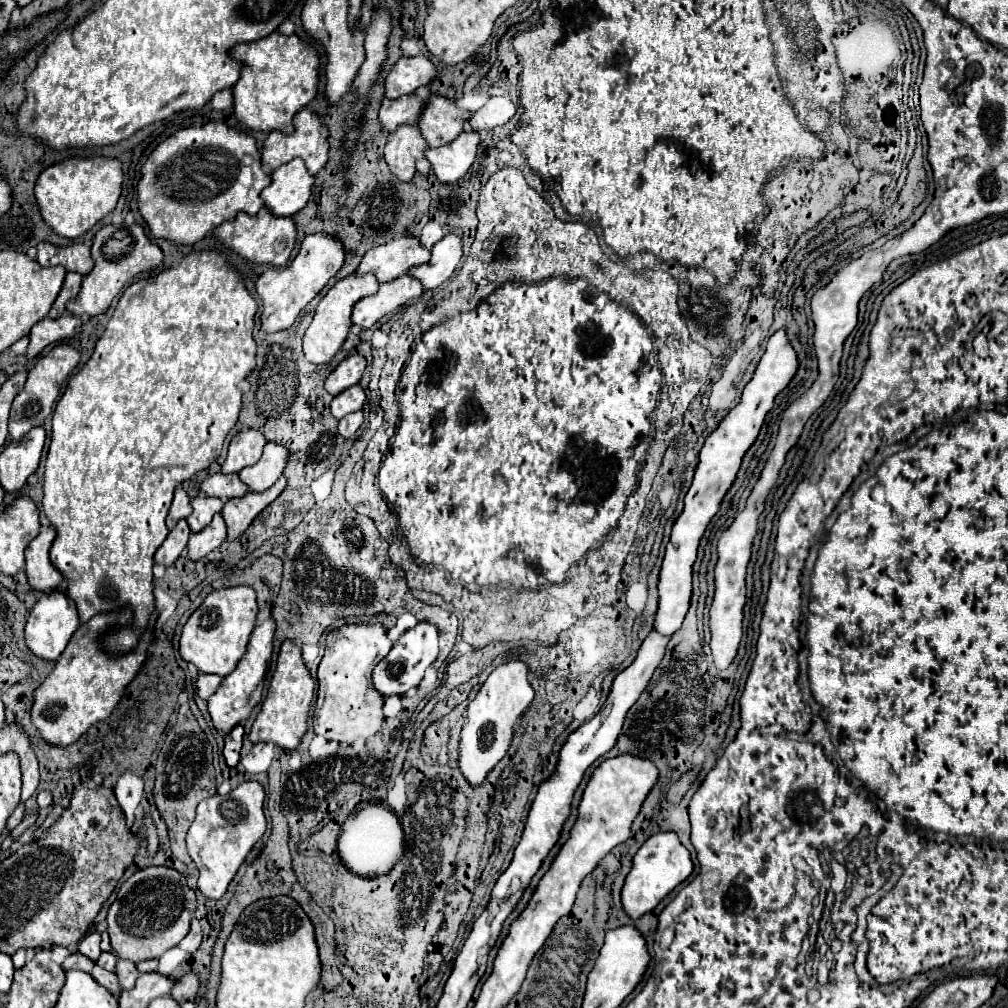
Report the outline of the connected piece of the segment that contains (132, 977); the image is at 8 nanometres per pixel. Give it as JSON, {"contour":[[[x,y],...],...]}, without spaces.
{"contour":[[[118,960],[116,964],[116,976],[118,976],[118,982],[120,982],[120,988],[122,990],[130,990],[136,982],[136,978],[140,976],[140,972],[136,970],[134,962],[128,962],[128,960]]]}

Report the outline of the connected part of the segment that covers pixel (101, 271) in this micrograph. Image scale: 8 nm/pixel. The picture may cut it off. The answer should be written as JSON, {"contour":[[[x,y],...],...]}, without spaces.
{"contour":[[[106,224],[102,226],[96,236],[94,236],[94,244],[92,244],[92,258],[94,258],[94,268],[92,272],[88,272],[84,276],[82,288],[78,292],[76,298],[72,298],[66,308],[70,314],[74,316],[98,316],[102,312],[108,310],[108,306],[112,304],[112,300],[118,296],[118,292],[124,288],[124,284],[128,280],[132,280],[134,276],[154,270],[164,254],[160,250],[158,244],[154,244],[144,228],[140,224],[132,224],[132,226],[116,226],[116,224]]]}

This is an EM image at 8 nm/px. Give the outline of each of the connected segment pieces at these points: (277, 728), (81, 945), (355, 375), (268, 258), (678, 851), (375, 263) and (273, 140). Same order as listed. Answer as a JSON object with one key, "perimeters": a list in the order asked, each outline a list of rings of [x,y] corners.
{"perimeters":[[[[284,640],[280,654],[278,654],[276,670],[270,680],[266,700],[262,702],[262,710],[256,716],[252,730],[248,734],[250,742],[252,744],[274,742],[276,746],[280,746],[284,750],[294,750],[300,744],[302,734],[308,728],[308,712],[310,712],[310,704],[314,700],[314,686],[316,686],[316,682],[312,680],[308,668],[304,666],[302,650],[292,640]]],[[[98,932],[86,934],[86,936],[78,942],[78,952],[84,954],[86,958],[90,958],[92,962],[96,962],[98,956],[102,954],[102,950],[100,950],[100,934],[98,934]]],[[[354,354],[354,356],[348,356],[346,360],[342,360],[332,372],[330,376],[326,378],[326,390],[336,396],[340,394],[342,390],[354,386],[360,382],[362,374],[364,374],[364,368],[366,368],[366,358],[360,356],[360,354]]],[[[262,208],[256,216],[248,216],[248,214],[240,212],[240,216],[236,216],[236,220],[224,222],[214,234],[218,240],[224,242],[226,248],[232,248],[242,258],[246,258],[250,262],[258,262],[258,264],[266,262],[266,264],[274,264],[274,266],[284,266],[296,244],[296,226],[294,226],[292,218],[274,216],[268,208]]],[[[662,832],[648,838],[648,842],[642,844],[642,848],[636,852],[632,872],[626,876],[622,888],[622,904],[624,910],[628,910],[628,916],[636,920],[654,910],[664,896],[668,896],[680,882],[684,882],[692,874],[692,868],[694,866],[690,860],[690,852],[680,844],[674,832]]],[[[404,236],[368,250],[356,272],[374,272],[378,282],[392,282],[398,276],[404,276],[412,266],[420,266],[428,260],[430,250],[424,248],[418,238]]],[[[300,110],[296,116],[294,116],[294,132],[292,134],[284,134],[280,130],[272,130],[268,134],[268,138],[264,140],[264,146],[262,146],[262,164],[274,172],[276,168],[280,168],[282,164],[288,164],[290,160],[294,160],[296,156],[300,156],[306,166],[310,168],[308,172],[316,174],[320,168],[324,168],[326,160],[328,160],[328,128],[326,124],[322,122],[322,118],[310,110]]]]}

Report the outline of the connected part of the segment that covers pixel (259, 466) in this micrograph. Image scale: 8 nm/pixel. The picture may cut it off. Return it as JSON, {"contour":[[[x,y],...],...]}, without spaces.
{"contour":[[[268,442],[262,458],[254,466],[244,468],[238,476],[252,492],[264,492],[282,476],[288,462],[288,454],[290,452],[286,446]]]}

